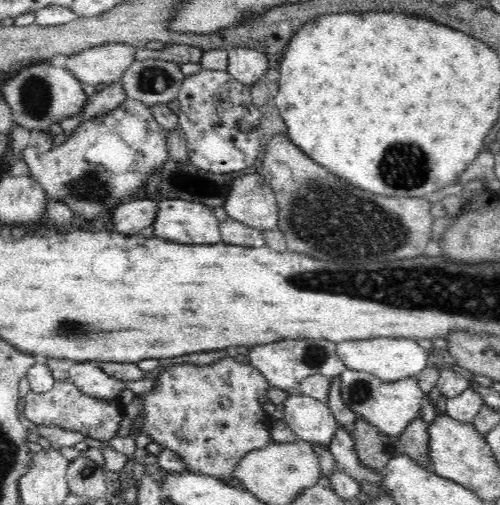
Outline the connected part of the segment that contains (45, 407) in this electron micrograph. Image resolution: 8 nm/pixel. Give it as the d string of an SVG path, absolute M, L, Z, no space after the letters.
M70 378L66 381L54 380L53 388L50 388L47 392L29 392L26 394L24 401L25 404L21 413L32 423L38 426L61 426L67 430L79 431L85 436L101 442L108 442L117 437L120 422L125 414L119 398L116 400L93 398L81 392Z

